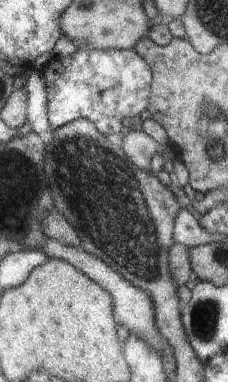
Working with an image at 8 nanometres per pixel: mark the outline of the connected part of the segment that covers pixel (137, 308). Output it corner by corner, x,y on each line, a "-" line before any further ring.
47,238
46,245
41,247
41,251
45,255
48,255
49,258
65,260
67,263
74,265
85,275
97,282
102,288
110,292
115,323
123,325
133,335
139,335
141,339
147,339
147,343
151,343
151,347
155,347
155,351
160,351
162,338
159,329
155,327
153,303
151,303
151,297
143,289
139,289
133,283
129,283
127,279
123,279
119,273
113,271
111,266
103,263
98,257
87,253
81,247
69,247
69,245
63,245
60,241

